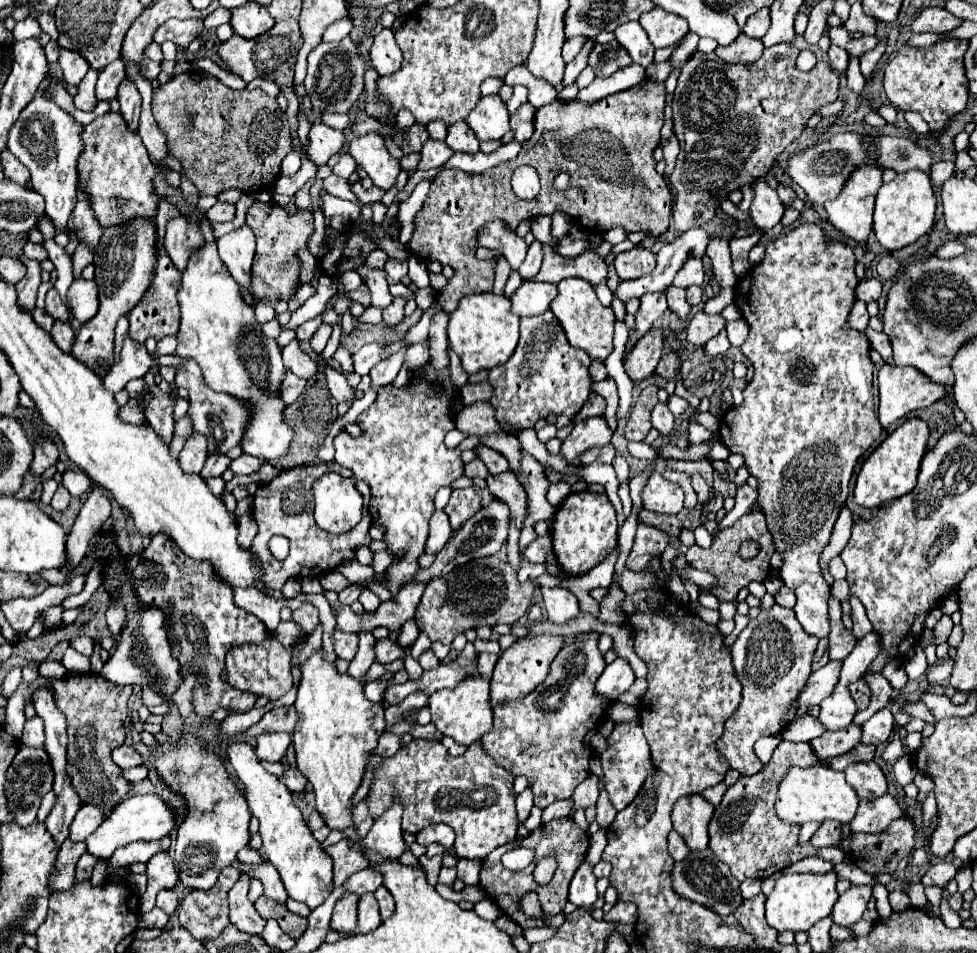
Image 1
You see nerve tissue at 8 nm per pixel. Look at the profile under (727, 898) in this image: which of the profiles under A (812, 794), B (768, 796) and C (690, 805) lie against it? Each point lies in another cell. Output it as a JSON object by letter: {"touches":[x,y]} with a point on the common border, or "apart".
{"A":"apart","B":{"touches":[725,863]},"C":{"touches":[699,850]}}

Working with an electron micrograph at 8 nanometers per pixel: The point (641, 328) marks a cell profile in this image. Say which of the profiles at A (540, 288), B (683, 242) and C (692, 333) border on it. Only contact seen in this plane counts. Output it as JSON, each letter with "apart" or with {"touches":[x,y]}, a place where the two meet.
{"A":"apart","B":{"touches":[651,292]},"C":"apart"}

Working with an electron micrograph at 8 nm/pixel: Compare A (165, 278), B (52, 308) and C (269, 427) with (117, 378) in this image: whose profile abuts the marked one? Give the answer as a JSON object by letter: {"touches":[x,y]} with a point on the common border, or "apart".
{"A":{"touches":[135,341]},"B":"apart","C":{"touches":[181,355]}}

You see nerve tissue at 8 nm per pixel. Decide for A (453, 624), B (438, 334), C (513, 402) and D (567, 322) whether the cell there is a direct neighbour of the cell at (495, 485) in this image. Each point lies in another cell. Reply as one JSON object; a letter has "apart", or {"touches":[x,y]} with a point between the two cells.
{"A":{"touches":[511,565]},"B":"apart","C":"apart","D":"apart"}

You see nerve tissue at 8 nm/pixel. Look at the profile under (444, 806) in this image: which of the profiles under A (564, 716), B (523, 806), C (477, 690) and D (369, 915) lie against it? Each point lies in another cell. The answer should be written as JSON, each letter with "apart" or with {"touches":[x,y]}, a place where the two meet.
{"A":{"touches":[495,760]},"B":{"touches":[516,810]},"C":{"touches":[473,741]},"D":"apart"}

